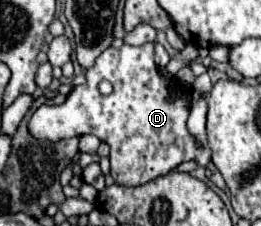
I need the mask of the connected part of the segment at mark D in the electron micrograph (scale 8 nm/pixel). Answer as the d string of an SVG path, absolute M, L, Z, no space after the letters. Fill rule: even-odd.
M146 43L140 47L122 45L118 49L108 47L98 59L92 69L86 71L86 83L80 89L72 89L68 99L62 105L42 105L34 111L30 119L30 133L36 139L48 139L48 141L62 141L70 137L80 135L96 135L100 141L106 141L110 145L110 175L118 185L124 187L140 187L148 181L154 181L162 175L168 175L174 171L180 163L196 161L200 167L206 167L212 159L212 151L208 145L200 145L192 133L186 127L188 115L190 115L190 101L184 97L184 91L172 93L172 79L164 77L156 63L154 63L154 45ZM108 79L114 87L110 95L100 95L98 85L100 81Z

